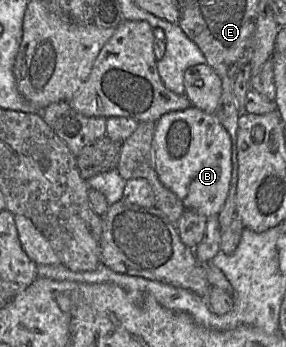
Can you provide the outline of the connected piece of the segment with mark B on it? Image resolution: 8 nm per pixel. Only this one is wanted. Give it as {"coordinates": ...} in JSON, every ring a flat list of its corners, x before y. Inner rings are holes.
{"coordinates":[[192,105,185,110,168,112,157,121,152,142,154,166,162,184,178,196,185,209,209,218,221,211,228,196,232,173,231,147,231,136,215,114]]}

